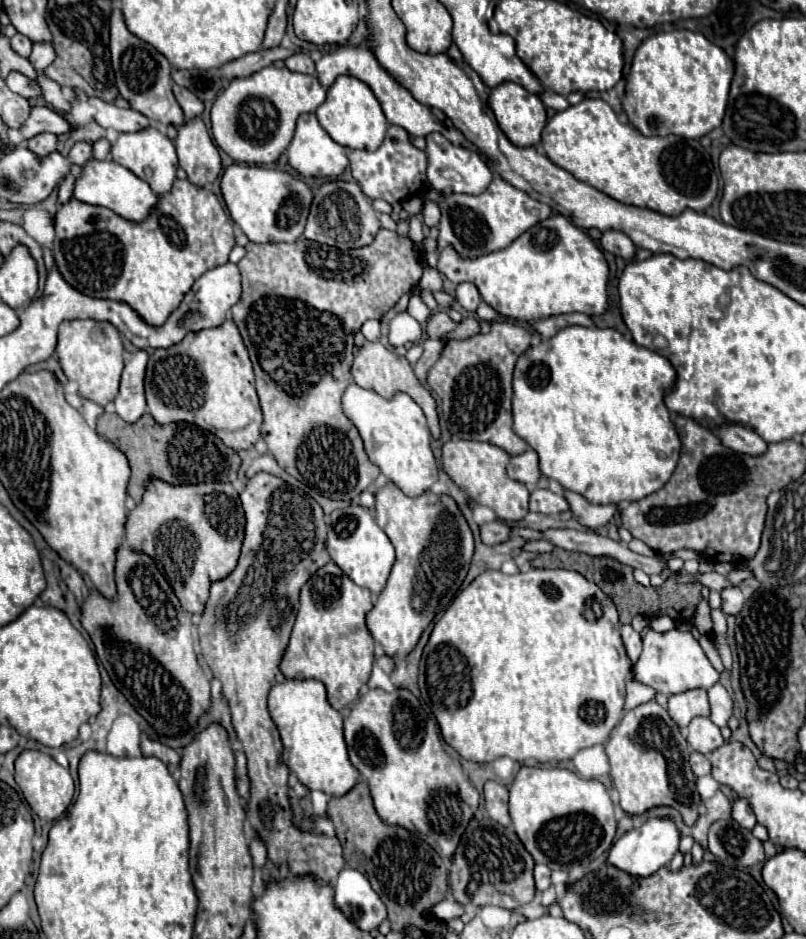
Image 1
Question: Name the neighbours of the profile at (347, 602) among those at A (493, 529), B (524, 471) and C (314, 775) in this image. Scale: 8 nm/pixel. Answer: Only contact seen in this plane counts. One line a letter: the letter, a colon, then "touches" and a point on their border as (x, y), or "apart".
A: apart
B: apart
C: touches (324, 688)

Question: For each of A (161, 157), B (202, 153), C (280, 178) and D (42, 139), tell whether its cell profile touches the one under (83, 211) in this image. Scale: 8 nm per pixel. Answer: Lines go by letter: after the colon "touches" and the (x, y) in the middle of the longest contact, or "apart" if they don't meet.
A: touches (169, 190)
B: touches (197, 184)
C: touches (227, 212)
D: apart

